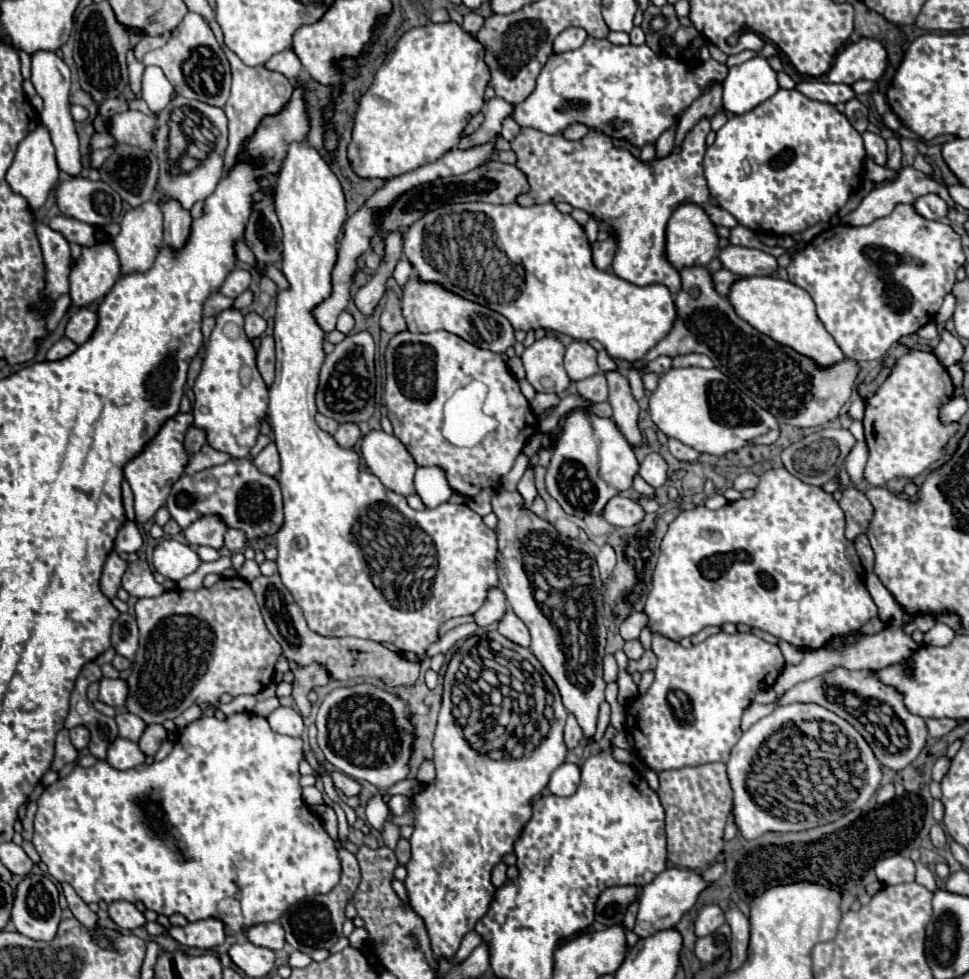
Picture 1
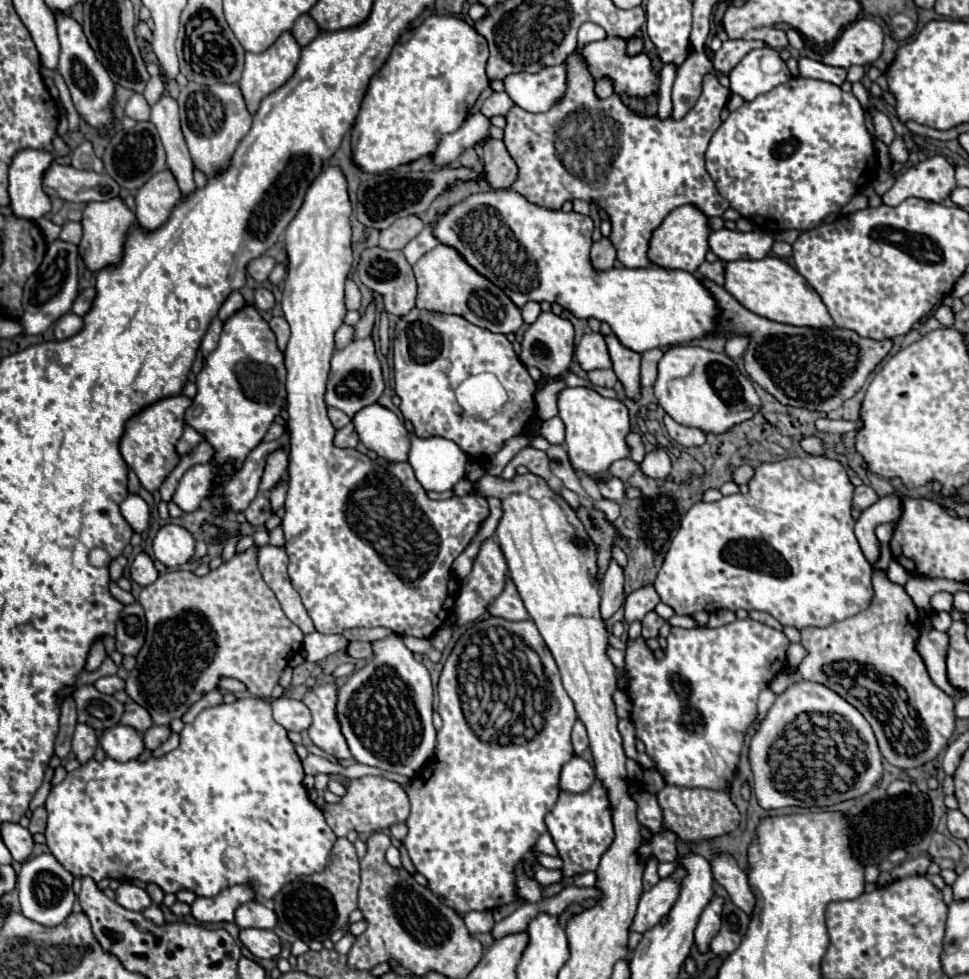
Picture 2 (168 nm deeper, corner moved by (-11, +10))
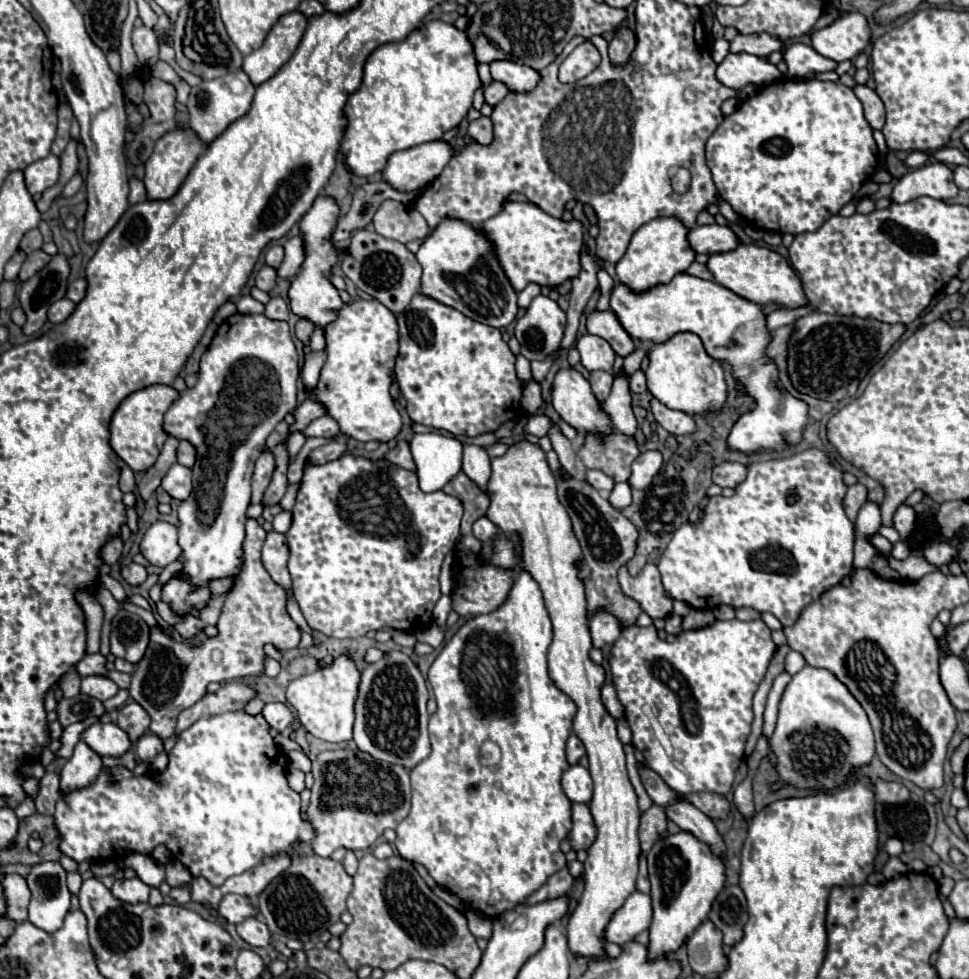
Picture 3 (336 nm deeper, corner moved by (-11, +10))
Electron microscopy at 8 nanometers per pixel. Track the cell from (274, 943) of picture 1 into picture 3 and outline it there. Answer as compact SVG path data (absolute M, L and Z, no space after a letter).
M233 893L223 895L223 901L219 901L217 911L229 923L241 923L247 917L255 917L257 915L257 909L251 903L247 903L245 897L239 897L239 895L233 895Z

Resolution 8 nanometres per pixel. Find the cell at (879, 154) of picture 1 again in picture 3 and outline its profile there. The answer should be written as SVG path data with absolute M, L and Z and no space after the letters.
M855 85L853 93L863 103L865 119L869 121L869 125L873 129L883 129L883 125L885 125L885 107L883 107L883 101L879 99L879 95L873 89L869 89L867 85Z

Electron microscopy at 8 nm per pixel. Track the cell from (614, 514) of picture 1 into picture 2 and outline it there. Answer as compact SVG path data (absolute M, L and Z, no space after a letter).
M609 479L609 481L599 481L597 483L599 485L599 489L601 489L601 495L605 497L605 499L611 499L611 501L623 501L625 499L625 483L623 481L619 481L619 479Z

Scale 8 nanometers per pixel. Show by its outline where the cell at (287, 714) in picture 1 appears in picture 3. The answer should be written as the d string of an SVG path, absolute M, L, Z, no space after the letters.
M267 703L263 707L263 717L277 731L283 731L293 725L293 715L285 703Z

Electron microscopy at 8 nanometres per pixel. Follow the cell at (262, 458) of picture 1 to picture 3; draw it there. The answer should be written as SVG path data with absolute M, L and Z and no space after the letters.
M263 451L263 453L261 453L261 457L259 457L259 459L257 459L257 463L255 463L253 485L251 485L251 491L253 491L251 503L261 503L263 493L265 493L265 489L269 487L269 481L271 481L273 469L275 469L273 455L271 455L269 451Z

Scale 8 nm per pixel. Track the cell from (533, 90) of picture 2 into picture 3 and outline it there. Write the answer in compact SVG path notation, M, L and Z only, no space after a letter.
M491 61L491 77L505 83L511 91L531 91L539 83L539 73L515 61Z

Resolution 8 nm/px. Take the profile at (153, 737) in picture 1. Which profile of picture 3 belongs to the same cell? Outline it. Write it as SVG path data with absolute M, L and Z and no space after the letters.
M145 733L137 743L135 743L135 755L145 761L145 763L153 763L153 759L157 757L157 753L163 751L163 741L153 735L153 733Z

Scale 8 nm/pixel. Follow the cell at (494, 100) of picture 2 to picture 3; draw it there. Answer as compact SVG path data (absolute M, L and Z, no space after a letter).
M491 81L491 85L485 87L485 101L493 107L493 105L497 105L507 93L509 93L507 85L503 85L503 83L499 83L499 81Z

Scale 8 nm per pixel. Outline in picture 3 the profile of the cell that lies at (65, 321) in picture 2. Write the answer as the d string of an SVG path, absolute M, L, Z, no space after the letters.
M63 297L51 305L51 309L47 311L47 317L53 325L57 325L57 323L63 323L73 313L73 309L75 309L75 303L71 299Z

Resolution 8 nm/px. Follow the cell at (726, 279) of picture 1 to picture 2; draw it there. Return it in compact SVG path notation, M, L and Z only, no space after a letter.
M717 259L715 263L709 263L705 261L701 267L699 267L699 273L711 281L715 281L717 285L725 285L725 261Z

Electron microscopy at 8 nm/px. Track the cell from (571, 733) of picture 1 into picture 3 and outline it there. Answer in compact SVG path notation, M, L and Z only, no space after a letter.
M571 733L567 739L567 761L569 761L569 765L575 765L583 755L585 755L583 743L579 741L579 737L575 733Z

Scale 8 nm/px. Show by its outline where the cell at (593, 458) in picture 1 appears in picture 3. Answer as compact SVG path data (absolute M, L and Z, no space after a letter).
M559 369L551 387L551 405L579 433L611 433L611 421L593 397L589 381L577 369Z

